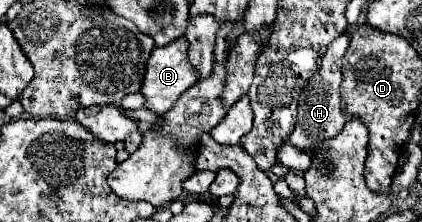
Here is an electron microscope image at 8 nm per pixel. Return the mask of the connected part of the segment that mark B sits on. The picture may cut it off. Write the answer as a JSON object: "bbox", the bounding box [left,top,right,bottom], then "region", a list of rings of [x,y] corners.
{"bbox":[140,37,196,115],"region":[[[180,37],[164,47],[156,47],[146,63],[146,75],[144,75],[144,83],[140,93],[144,95],[146,103],[144,107],[148,107],[150,111],[154,111],[156,115],[164,115],[166,111],[172,109],[172,105],[178,101],[178,97],[196,83],[196,71],[192,69],[186,53],[188,53],[188,39]]]}

